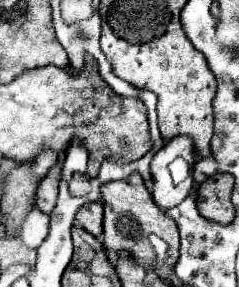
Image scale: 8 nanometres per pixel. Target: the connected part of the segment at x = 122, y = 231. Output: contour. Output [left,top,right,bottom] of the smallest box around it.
[101,174,179,268]

